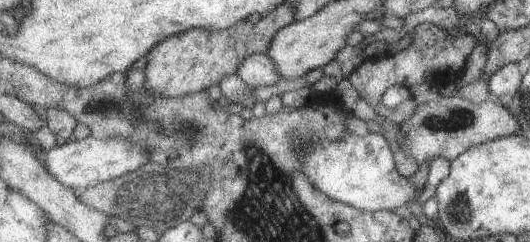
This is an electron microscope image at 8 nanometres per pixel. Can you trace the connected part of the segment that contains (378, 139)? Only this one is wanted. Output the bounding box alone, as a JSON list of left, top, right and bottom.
[299,131,419,212]

